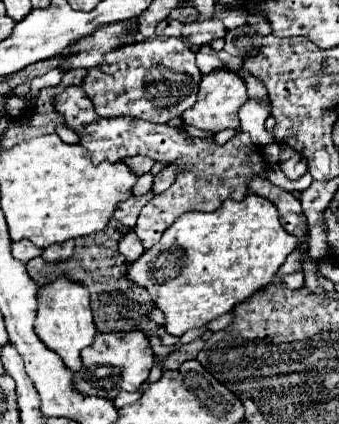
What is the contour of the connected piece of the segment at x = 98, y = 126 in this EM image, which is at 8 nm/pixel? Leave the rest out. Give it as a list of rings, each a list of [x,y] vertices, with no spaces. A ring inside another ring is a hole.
[[[68,87],[60,95],[54,97],[54,107],[60,115],[64,115],[66,125],[78,133],[80,145],[90,151],[92,163],[102,161],[122,161],[134,155],[146,155],[154,161],[168,165],[178,165],[180,171],[176,181],[164,193],[152,197],[146,207],[142,207],[138,215],[138,223],[134,227],[138,239],[144,249],[154,247],[162,233],[188,211],[216,211],[226,199],[242,201],[248,195],[248,183],[254,175],[266,177],[268,163],[262,155],[262,149],[250,141],[250,135],[240,131],[224,145],[216,145],[212,137],[192,137],[182,129],[170,125],[156,125],[134,117],[114,117],[104,119],[98,117],[88,95],[80,87]]]

